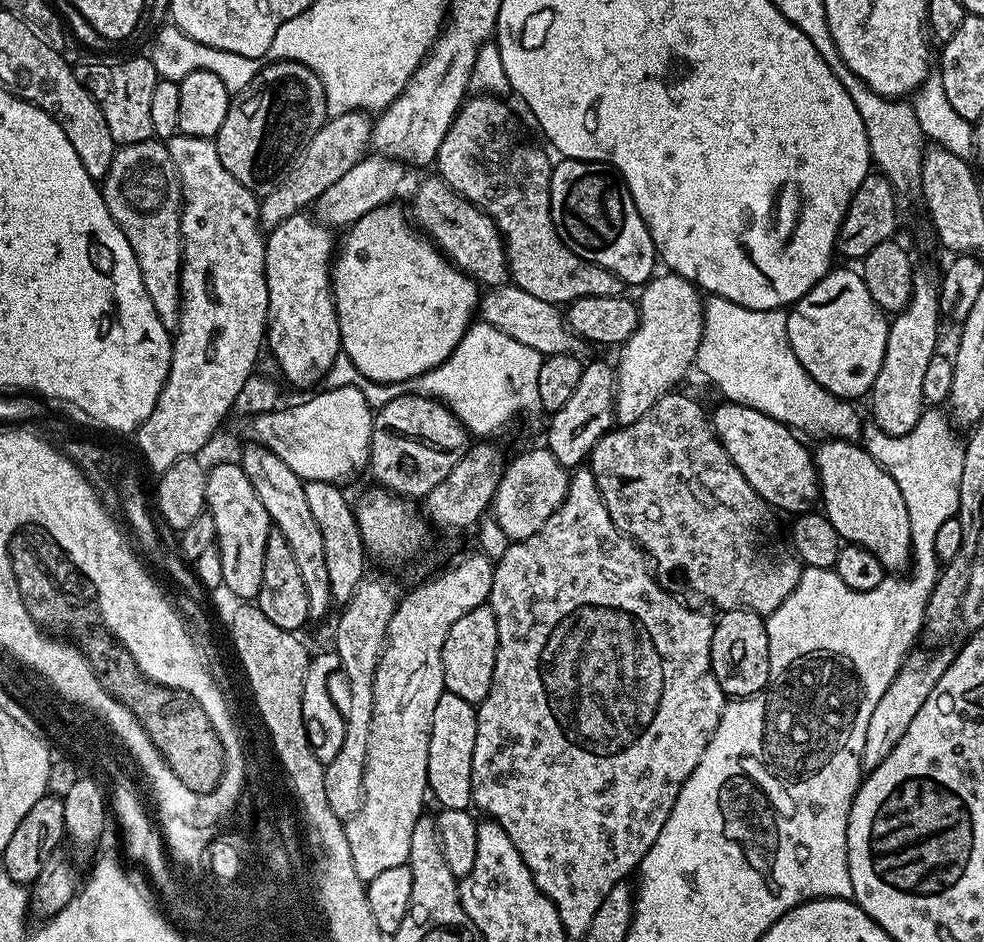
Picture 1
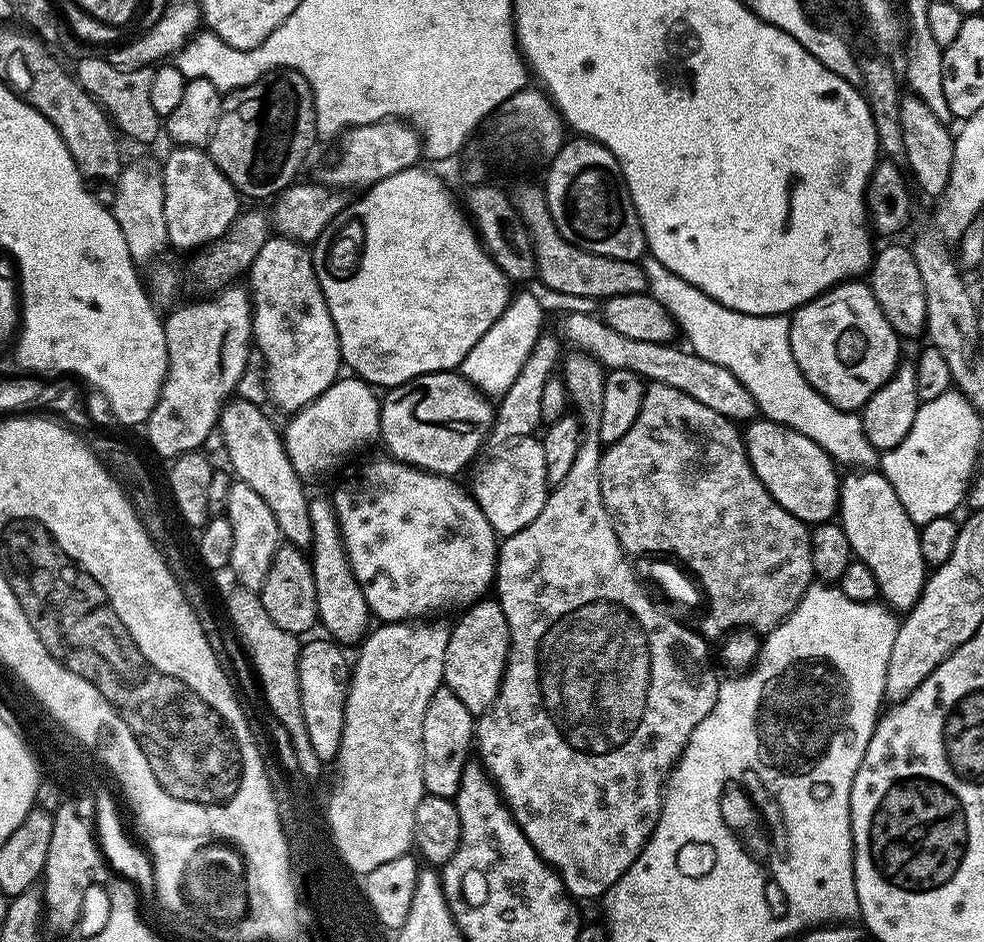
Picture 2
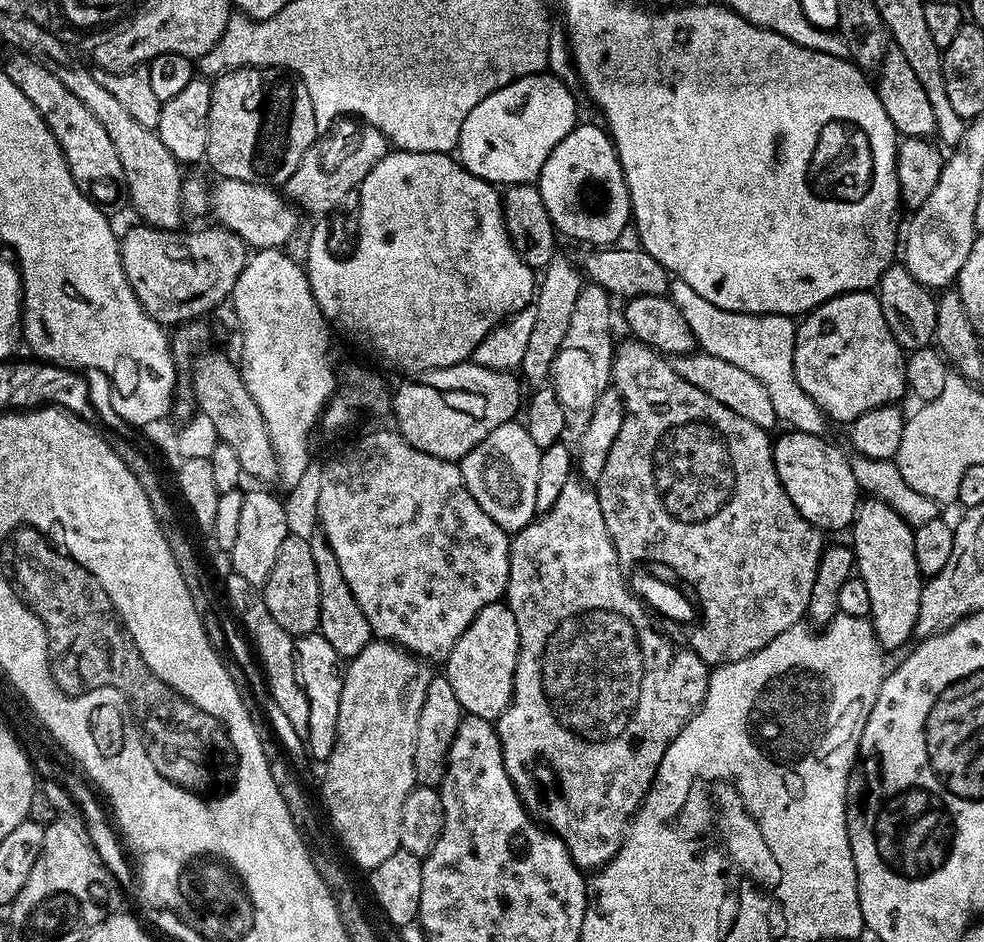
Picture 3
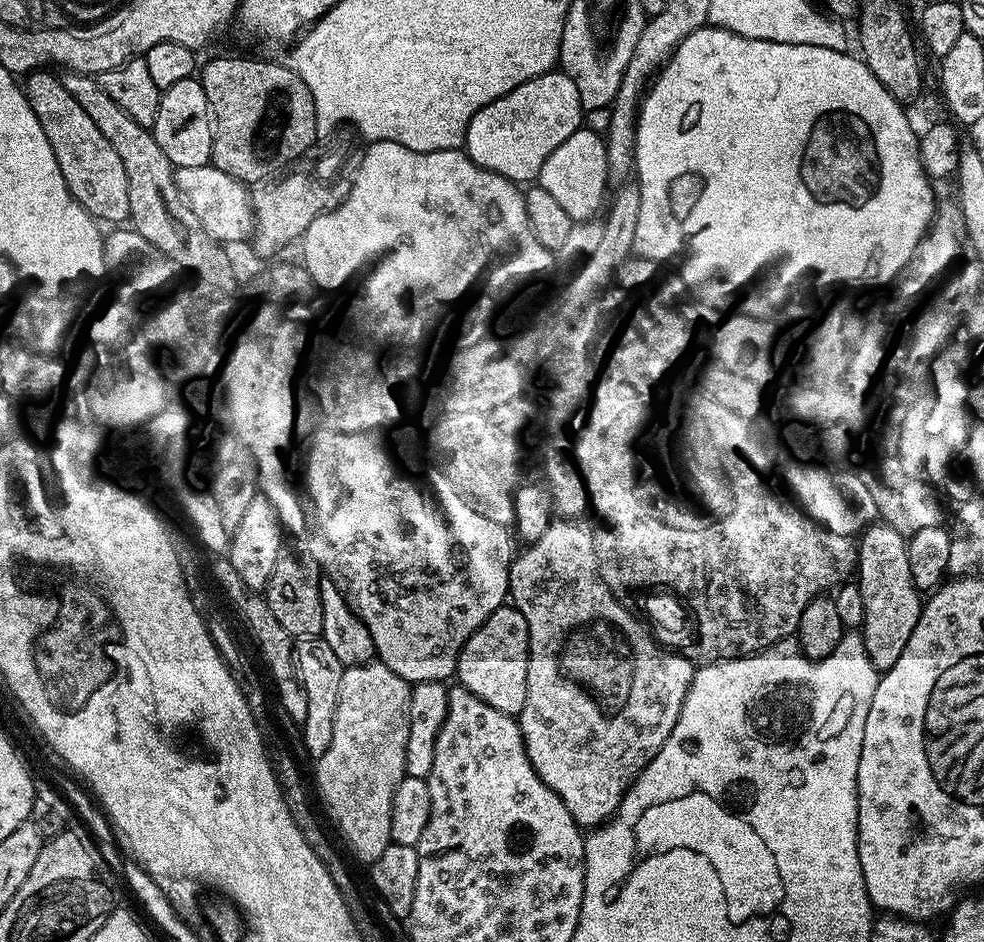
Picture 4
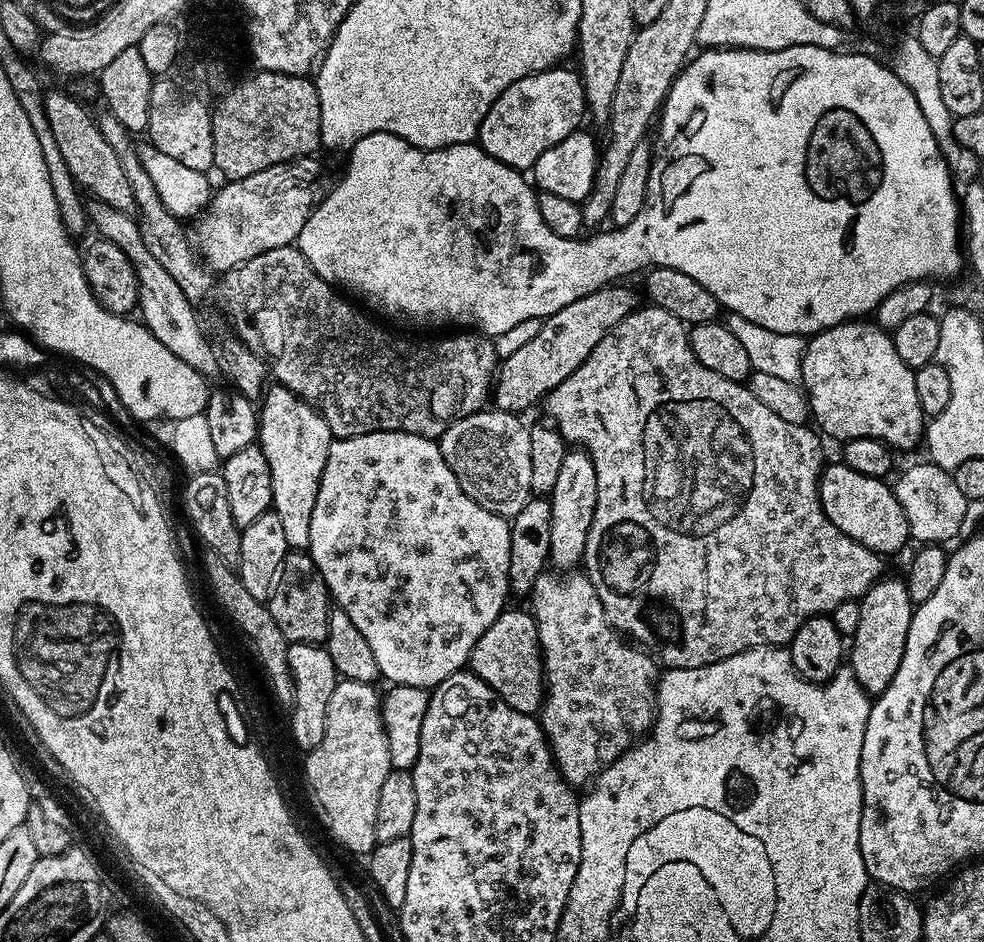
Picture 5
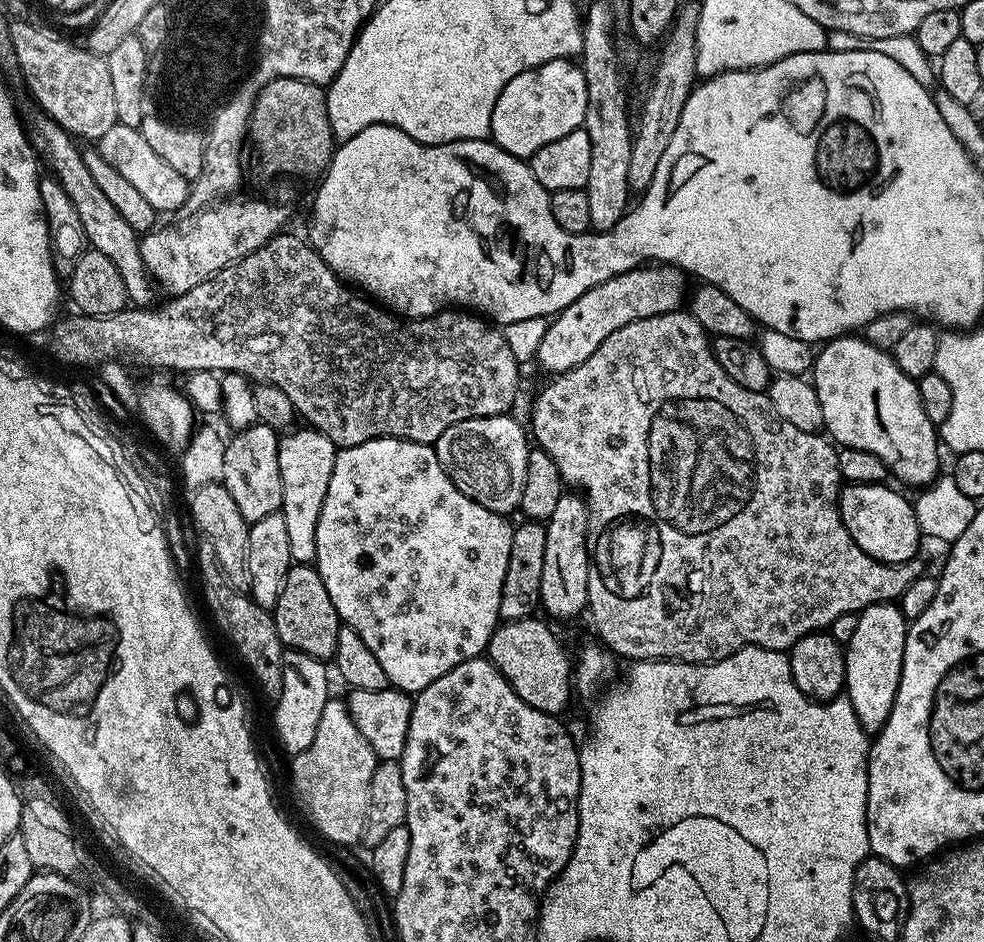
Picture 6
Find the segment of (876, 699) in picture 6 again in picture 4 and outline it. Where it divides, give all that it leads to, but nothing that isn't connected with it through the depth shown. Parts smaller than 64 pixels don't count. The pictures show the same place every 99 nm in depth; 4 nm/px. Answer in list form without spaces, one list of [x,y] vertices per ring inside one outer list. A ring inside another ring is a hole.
[[[877,522],[859,537],[858,583],[865,603],[864,649],[877,673],[883,674],[902,658],[902,650],[906,650],[910,634],[914,634],[922,607],[921,593],[917,592],[910,578],[907,539],[889,524]]]

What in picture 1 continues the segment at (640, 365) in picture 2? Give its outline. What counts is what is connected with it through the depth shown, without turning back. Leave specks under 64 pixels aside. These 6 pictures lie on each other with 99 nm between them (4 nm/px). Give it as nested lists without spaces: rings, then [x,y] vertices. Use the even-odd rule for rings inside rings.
[[[507,284],[487,289],[480,299],[478,314],[481,321],[496,329],[510,334],[532,350],[538,350],[541,356],[585,355],[587,341],[581,339],[569,326],[565,313],[555,304],[543,302],[520,287]]]

